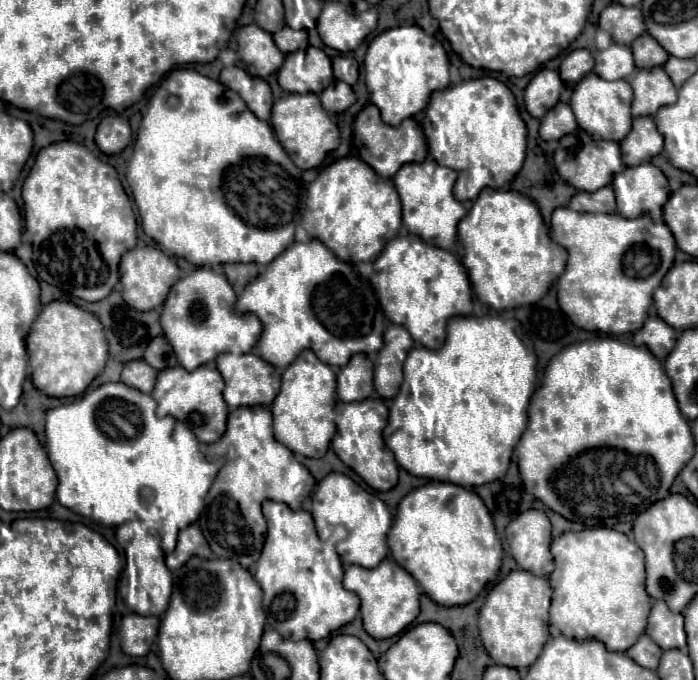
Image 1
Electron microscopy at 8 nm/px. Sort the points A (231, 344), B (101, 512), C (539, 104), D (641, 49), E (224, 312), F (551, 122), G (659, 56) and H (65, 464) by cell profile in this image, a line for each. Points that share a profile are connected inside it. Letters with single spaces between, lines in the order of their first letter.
A E
B H
C
D G
F

